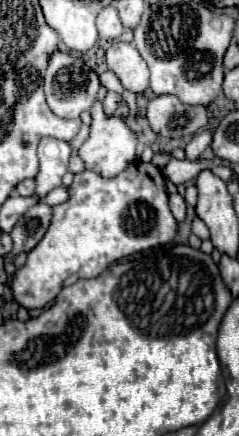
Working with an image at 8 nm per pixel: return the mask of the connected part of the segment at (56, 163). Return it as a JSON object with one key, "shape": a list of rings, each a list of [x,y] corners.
{"shape":[[[44,137],[38,145],[40,173],[36,175],[36,197],[44,197],[54,187],[62,185],[62,175],[68,171],[72,147],[66,141]]]}

